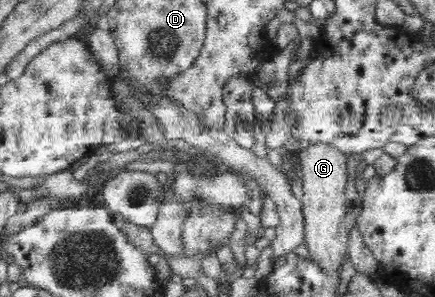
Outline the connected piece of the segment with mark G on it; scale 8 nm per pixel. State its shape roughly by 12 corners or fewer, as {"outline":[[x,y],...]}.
{"outline":[[296,151],[309,258],[340,273],[348,156]]}

